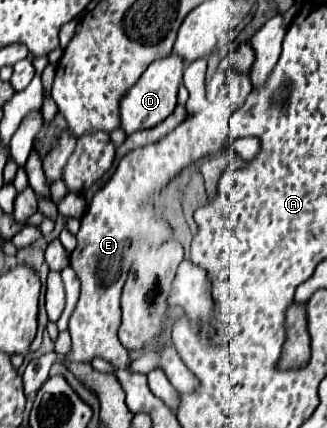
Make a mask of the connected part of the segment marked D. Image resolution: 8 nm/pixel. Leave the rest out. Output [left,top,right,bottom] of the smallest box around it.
[120,52,186,134]

